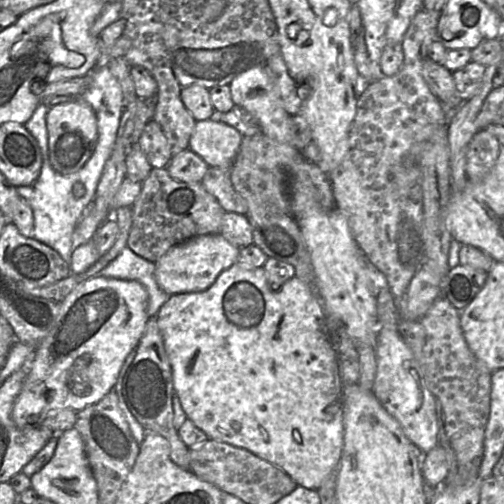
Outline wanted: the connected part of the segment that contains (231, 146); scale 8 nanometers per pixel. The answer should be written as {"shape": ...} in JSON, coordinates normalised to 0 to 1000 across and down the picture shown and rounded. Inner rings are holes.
{"shape":[[[419,236],[389,240],[375,280],[375,296],[395,308],[415,331],[456,329],[472,306],[480,274],[472,258],[442,242]]]}

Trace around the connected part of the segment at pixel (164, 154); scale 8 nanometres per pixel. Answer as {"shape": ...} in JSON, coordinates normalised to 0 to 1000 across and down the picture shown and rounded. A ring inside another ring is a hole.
{"shape":[[[306,236],[290,248],[276,290],[302,333],[329,333],[343,312],[323,256]]]}

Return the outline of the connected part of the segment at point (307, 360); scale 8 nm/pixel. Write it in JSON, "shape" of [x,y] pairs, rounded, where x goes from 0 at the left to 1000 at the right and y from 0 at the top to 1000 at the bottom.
{"shape":[[[464,524],[456,532],[444,536],[433,548],[425,563],[401,579],[359,581],[359,583],[345,583],[345,585],[335,587],[331,597],[325,601],[325,605],[315,613],[310,625],[310,635],[312,635],[313,649],[319,657],[321,669],[323,669],[325,690],[331,700],[335,720],[341,732],[345,780],[355,788],[359,806],[371,829],[379,833],[389,847],[401,853],[411,863],[413,871],[423,871],[429,875],[456,881],[466,887],[488,891],[496,895],[498,899],[502,899],[504,903],[512,905],[514,909],[552,925],[565,938],[569,938],[589,962],[617,970],[617,972],[629,972],[637,964],[641,954],[663,933],[671,929],[675,913],[677,913],[677,905],[679,905],[681,883],[683,883],[683,839],[681,839],[681,768],[683,764],[681,764],[681,756],[677,748],[677,714],[659,681],[659,665],[655,663],[655,653],[651,651],[651,645],[649,645],[649,631],[645,627],[645,619],[641,615],[637,597],[633,595],[629,583],[621,577],[621,573],[615,567],[601,562],[589,550],[581,550],[579,554],[565,560],[558,567],[558,571],[552,571],[550,577],[544,577],[538,573],[538,569],[532,563],[532,556],[528,552],[524,532],[496,532],[496,530],[482,528],[478,524]]]}

